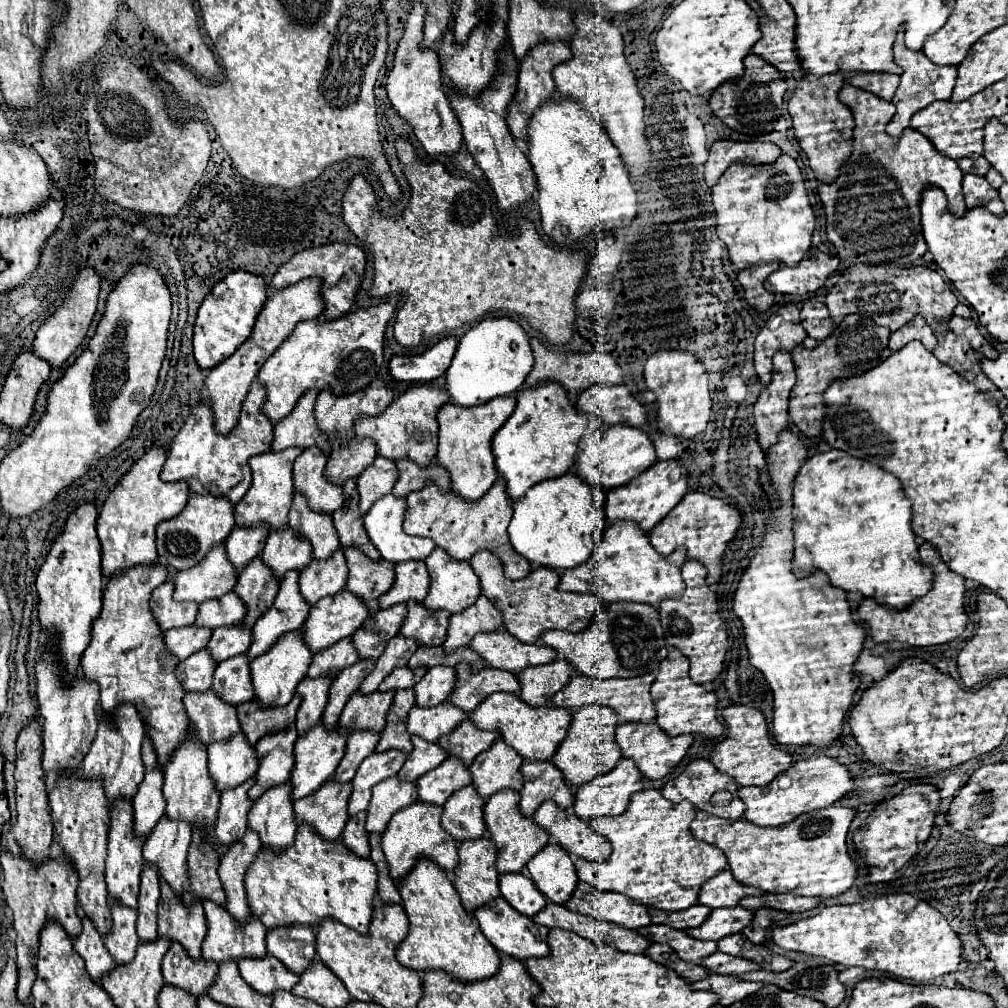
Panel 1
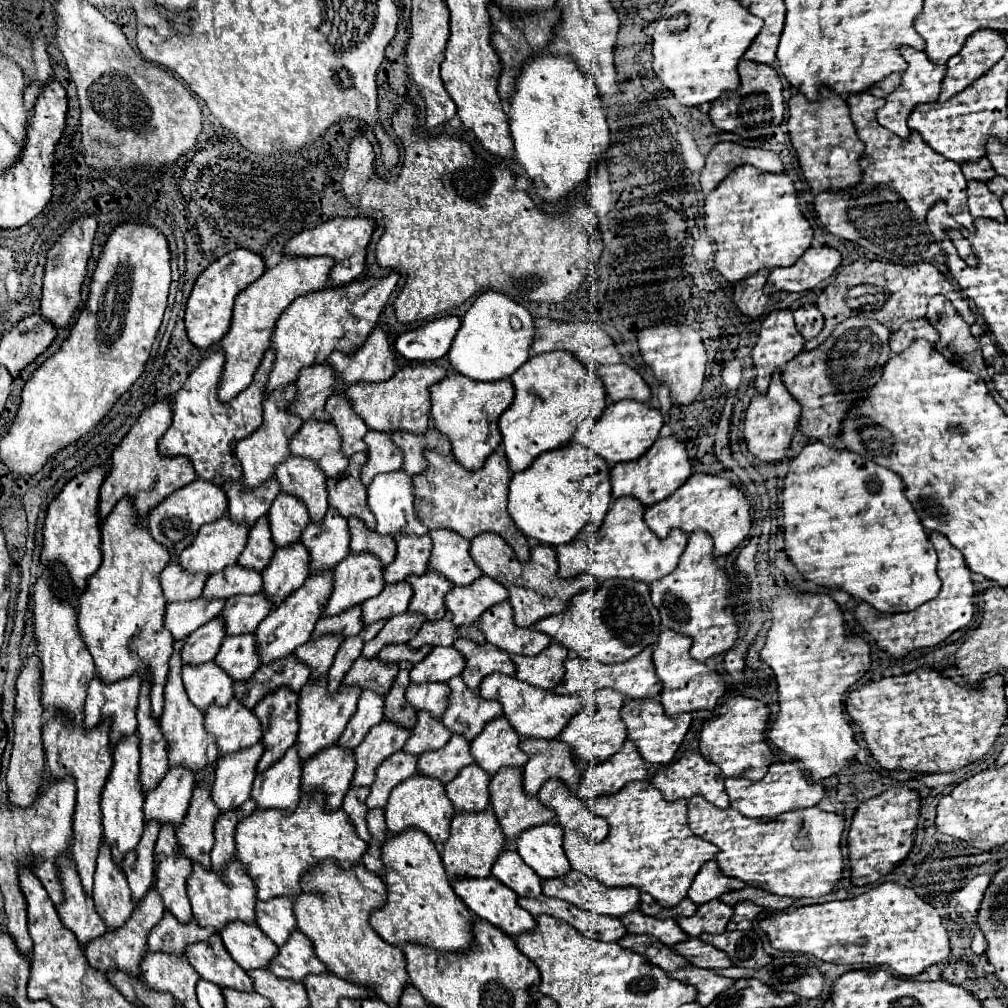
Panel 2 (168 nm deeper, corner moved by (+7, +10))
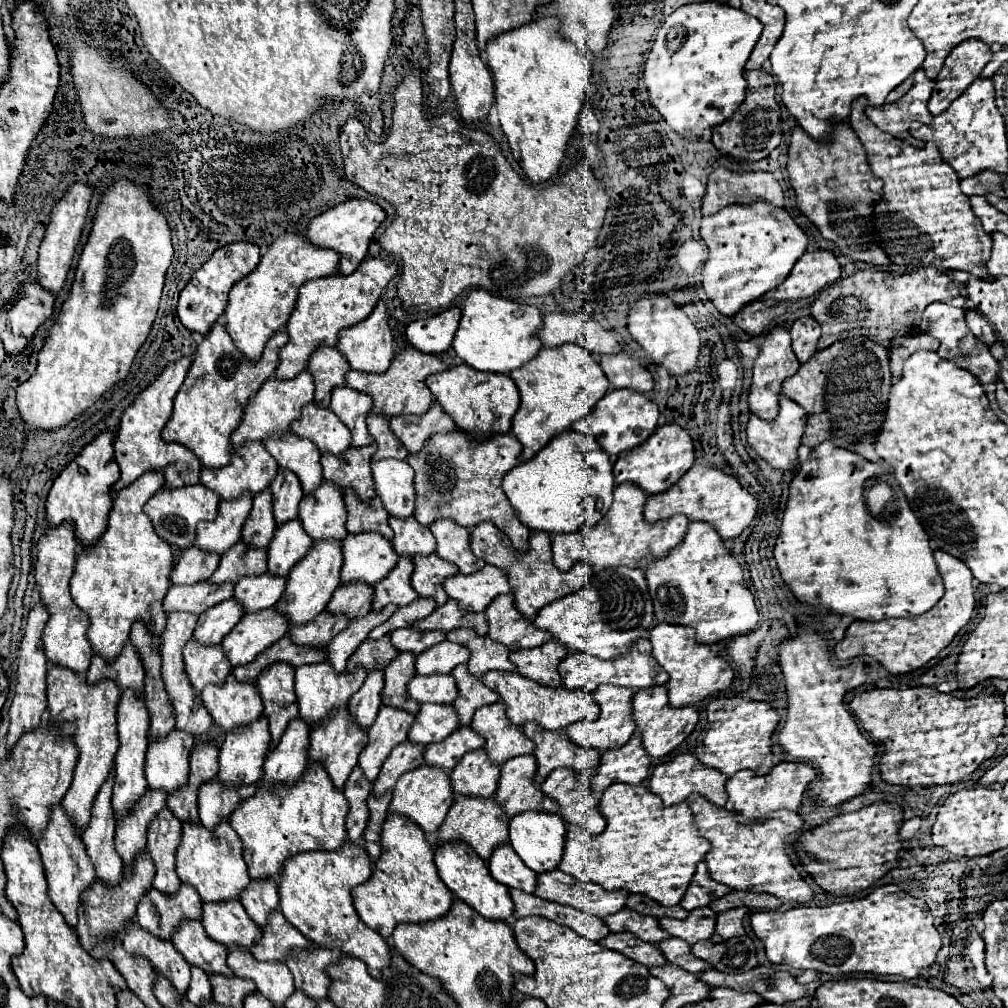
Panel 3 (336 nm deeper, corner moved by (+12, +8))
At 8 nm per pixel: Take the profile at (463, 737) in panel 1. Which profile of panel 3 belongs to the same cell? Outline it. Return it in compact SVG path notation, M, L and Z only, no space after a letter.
M466 664L456 666L452 670L452 676L456 678L456 684L458 684L458 698L454 700L454 708L460 716L462 726L468 726L472 722L472 716L480 706L494 704L500 700L494 694L494 690L486 688L480 678L476 678L474 674L468 672Z

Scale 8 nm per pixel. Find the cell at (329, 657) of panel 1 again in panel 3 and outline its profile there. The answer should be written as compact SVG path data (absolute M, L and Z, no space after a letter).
M366 582L342 584L338 586L338 590L334 590L334 596L326 610L332 614L346 614L352 620L372 610L372 596L374 588Z

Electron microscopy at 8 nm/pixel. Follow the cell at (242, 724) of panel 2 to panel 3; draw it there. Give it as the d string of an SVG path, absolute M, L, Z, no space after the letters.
M232 674L222 686L208 684L200 696L210 716L224 732L236 726L248 726L262 716L262 700L256 684L242 684Z

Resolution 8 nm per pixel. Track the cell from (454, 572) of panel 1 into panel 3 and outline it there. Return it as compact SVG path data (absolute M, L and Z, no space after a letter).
M440 518L434 524L430 524L430 530L438 542L436 554L442 556L448 562L458 564L462 574L478 572L486 562L482 558L476 558L470 550L470 532L468 528L456 524L454 520Z

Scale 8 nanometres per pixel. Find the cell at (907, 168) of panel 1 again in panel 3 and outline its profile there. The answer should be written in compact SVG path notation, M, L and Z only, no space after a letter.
M864 98L856 100L852 106L852 116L850 116L850 126L858 134L860 142L866 148L868 154L868 164L872 172L884 180L884 198L876 204L876 214L874 214L874 224L876 230L880 230L882 238L888 238L884 242L884 250L890 256L894 264L906 264L906 266L936 266L944 270L966 270L982 280L990 278L988 270L972 270L972 268L982 268L992 250L992 236L984 232L982 222L978 216L972 212L970 198L962 194L960 190L960 180L954 172L954 168L942 160L942 154L938 148L928 142L924 148L914 148L906 144L904 140L898 140L896 136L888 136L880 128L876 128L868 116L864 114Z

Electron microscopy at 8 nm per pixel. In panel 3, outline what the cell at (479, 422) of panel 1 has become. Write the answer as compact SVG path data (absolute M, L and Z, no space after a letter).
M458 364L450 370L432 374L426 384L442 408L454 418L456 426L464 432L474 434L476 438L486 438L494 432L510 432L512 416L520 406L520 396L508 374L478 372L466 364Z

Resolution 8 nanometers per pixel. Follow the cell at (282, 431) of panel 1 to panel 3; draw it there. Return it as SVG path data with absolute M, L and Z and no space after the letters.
M320 346L308 362L308 372L314 376L316 384L314 402L320 406L330 406L330 394L336 386L344 386L344 376L348 370L350 364L338 348Z

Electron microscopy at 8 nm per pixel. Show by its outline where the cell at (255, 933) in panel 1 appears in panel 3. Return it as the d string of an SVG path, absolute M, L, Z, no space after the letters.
M222 820L214 830L208 830L202 824L182 822L182 842L176 850L176 872L184 884L198 890L202 902L240 898L240 892L250 884L246 862L242 858L242 842L228 820Z

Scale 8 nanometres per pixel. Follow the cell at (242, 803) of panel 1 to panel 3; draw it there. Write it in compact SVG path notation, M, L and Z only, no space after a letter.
M262 716L246 728L234 728L226 734L220 748L220 772L222 784L256 784L264 774L264 760L270 750L268 720Z

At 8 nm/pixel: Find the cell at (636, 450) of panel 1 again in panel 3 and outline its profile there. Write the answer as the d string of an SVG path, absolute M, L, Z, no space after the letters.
M622 388L622 390L608 392L594 406L594 410L588 416L574 422L572 428L579 432L594 434L594 438L600 442L600 446L614 458L620 452L640 446L656 430L656 422L658 422L658 406L650 398L646 398L642 392Z

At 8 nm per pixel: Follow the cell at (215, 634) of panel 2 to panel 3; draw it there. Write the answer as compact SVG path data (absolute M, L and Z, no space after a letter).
M224 600L198 616L194 638L202 644L218 644L244 616L238 600Z

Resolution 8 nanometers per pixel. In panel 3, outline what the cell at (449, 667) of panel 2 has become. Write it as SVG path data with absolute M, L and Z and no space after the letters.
M444 640L416 656L416 672L418 674L450 674L454 666L468 662L468 658L470 658L470 652L466 646Z

